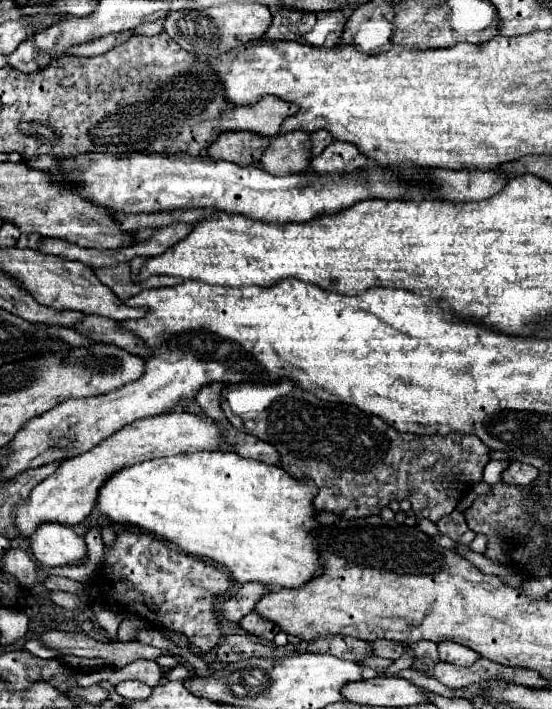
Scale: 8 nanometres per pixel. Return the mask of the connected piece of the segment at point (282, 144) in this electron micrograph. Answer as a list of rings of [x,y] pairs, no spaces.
[[[306,131],[280,133],[264,151],[260,163],[264,171],[278,177],[284,177],[288,173],[304,173],[310,169],[312,159],[310,149],[312,149],[310,133]]]

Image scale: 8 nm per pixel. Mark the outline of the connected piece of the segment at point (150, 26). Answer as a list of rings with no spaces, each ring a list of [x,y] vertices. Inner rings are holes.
[[[164,21],[142,23],[142,25],[138,25],[132,33],[134,33],[134,35],[156,35],[156,33],[162,33],[162,23],[164,23]]]

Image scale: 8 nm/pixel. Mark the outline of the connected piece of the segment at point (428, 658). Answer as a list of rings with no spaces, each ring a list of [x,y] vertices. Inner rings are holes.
[[[430,641],[412,643],[408,649],[410,649],[410,653],[414,651],[414,657],[416,657],[416,661],[420,661],[420,665],[436,665],[436,661],[438,661],[438,649]]]

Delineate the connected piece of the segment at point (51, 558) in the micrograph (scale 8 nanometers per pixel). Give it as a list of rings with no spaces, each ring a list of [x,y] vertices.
[[[40,525],[28,541],[38,563],[48,567],[76,565],[86,555],[84,539],[66,525]]]

